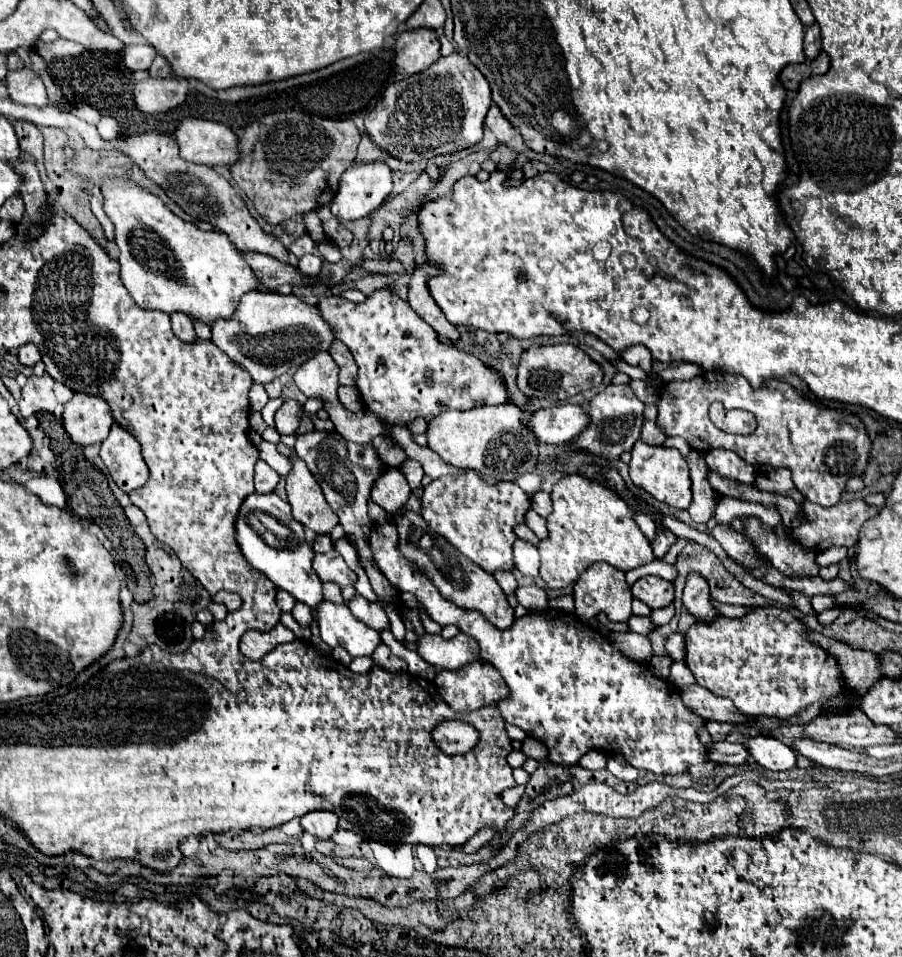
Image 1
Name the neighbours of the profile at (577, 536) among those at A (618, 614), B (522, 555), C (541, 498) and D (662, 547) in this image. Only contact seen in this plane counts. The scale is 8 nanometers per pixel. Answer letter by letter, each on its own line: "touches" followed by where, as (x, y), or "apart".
A: touches (596, 562)
B: touches (539, 561)
C: touches (552, 506)
D: touches (652, 550)

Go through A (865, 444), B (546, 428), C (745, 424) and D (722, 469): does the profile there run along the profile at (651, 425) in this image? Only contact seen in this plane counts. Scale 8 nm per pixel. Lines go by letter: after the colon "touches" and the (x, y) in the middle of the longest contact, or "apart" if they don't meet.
A: touches (657, 422)
B: apart
C: apart
D: apart

